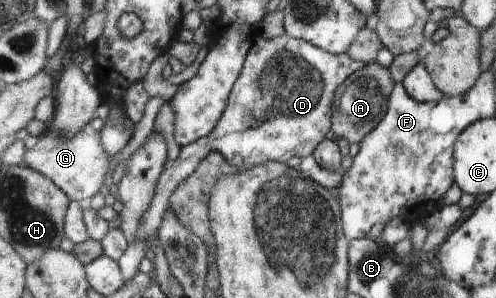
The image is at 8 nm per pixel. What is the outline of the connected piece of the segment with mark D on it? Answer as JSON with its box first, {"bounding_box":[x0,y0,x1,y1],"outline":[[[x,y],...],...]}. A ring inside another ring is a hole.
{"bounding_box":[119,33,362,281],"outline":[[[286,33],[270,40],[258,37],[252,51],[246,57],[245,63],[246,69],[242,69],[241,80],[235,86],[229,109],[226,109],[219,127],[210,133],[210,136],[204,137],[193,145],[183,147],[180,158],[167,164],[167,169],[161,176],[158,185],[158,194],[149,213],[143,219],[139,230],[139,241],[135,245],[131,245],[124,257],[120,259],[119,263],[127,281],[131,281],[138,275],[140,265],[146,259],[146,252],[152,247],[149,241],[158,236],[163,227],[163,222],[171,207],[171,198],[186,179],[197,173],[202,161],[206,160],[208,155],[213,152],[221,152],[232,165],[243,170],[256,168],[268,161],[286,162],[293,157],[310,156],[326,139],[326,134],[331,130],[334,116],[332,113],[333,101],[336,99],[337,90],[362,66],[360,62],[353,61],[346,52],[333,55],[309,42],[289,37]]]}

